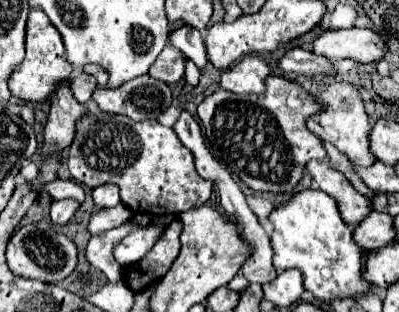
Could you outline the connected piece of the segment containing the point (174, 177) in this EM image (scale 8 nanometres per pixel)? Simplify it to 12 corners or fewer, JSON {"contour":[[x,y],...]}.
{"contour":[[77,120],[75,182],[117,184],[131,212],[203,206],[213,182],[157,120]]}

